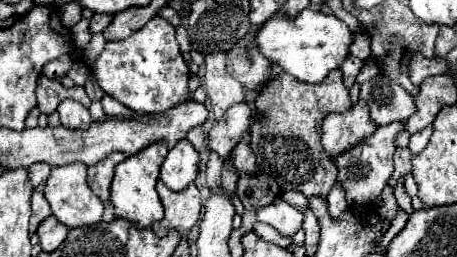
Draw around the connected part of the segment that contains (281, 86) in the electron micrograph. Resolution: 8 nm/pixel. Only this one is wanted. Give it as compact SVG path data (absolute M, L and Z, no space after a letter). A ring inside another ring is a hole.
M333 69L325 81L309 85L281 73L273 77L257 95L255 107L261 113L249 129L249 147L257 157L257 169L269 173L281 189L293 189L307 199L325 199L335 185L337 169L321 145L321 121L331 111L351 107L349 89L341 81L341 69Z

